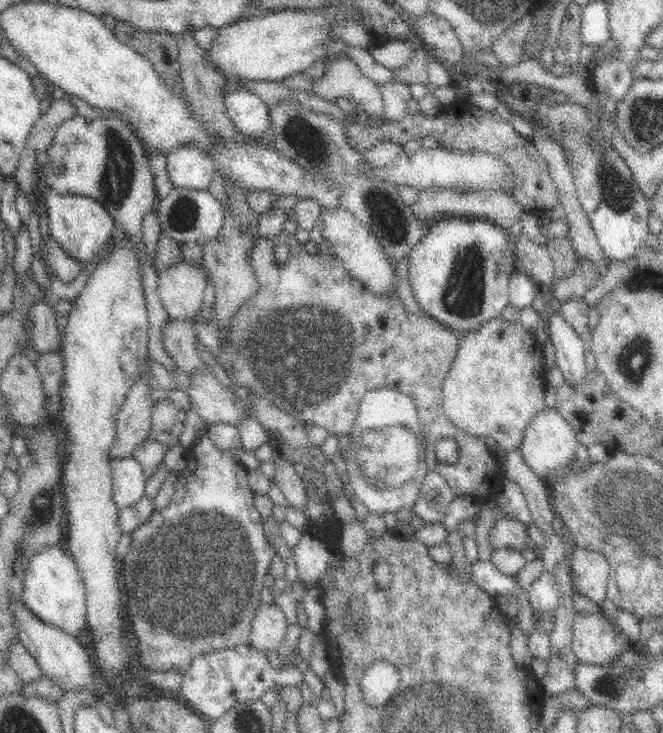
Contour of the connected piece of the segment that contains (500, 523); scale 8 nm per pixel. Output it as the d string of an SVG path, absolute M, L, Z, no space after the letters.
M499 518L493 524L488 535L488 546L494 550L518 549L519 551L529 546L527 525L516 519Z

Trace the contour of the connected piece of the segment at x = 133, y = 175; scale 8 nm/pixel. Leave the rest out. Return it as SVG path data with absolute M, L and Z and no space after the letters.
M81 115L64 122L48 150L49 163L46 168L40 168L40 174L48 176L48 184L52 189L60 193L76 193L92 197L104 205L115 221L116 230L130 233L130 237L136 241L136 249L140 255L140 265L148 265L144 245L142 241L141 224L144 215L155 208L159 199L155 187L155 178L149 165L149 150L142 144L137 134L132 131L128 122L124 119L112 119L101 117L94 120L86 120Z

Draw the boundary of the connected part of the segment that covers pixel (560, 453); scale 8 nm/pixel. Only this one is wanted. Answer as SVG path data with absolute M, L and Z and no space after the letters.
M546 406L530 422L519 448L524 461L531 467L531 470L538 477L545 478L546 476L554 476L560 466L568 464L574 458L580 444L576 430L562 417L560 411L554 407Z

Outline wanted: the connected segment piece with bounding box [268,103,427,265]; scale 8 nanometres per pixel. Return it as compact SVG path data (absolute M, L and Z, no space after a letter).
M298 104L268 107L276 149L315 180L325 186L335 186L338 202L376 237L382 252L395 265L408 260L412 248L426 236L426 226L414 213L413 204L407 204L402 198L396 183L368 171L366 157L352 147L346 127L332 115L317 114Z

